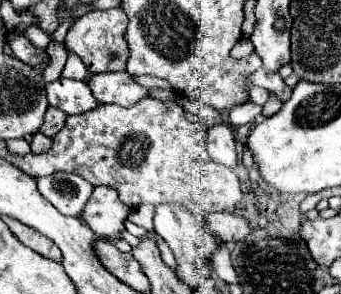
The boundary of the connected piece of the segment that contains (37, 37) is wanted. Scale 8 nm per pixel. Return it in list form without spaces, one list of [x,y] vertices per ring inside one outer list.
[[[28,27],[24,31],[24,35],[38,47],[38,49],[46,49],[46,45],[50,43],[50,37],[40,29],[40,27]]]

